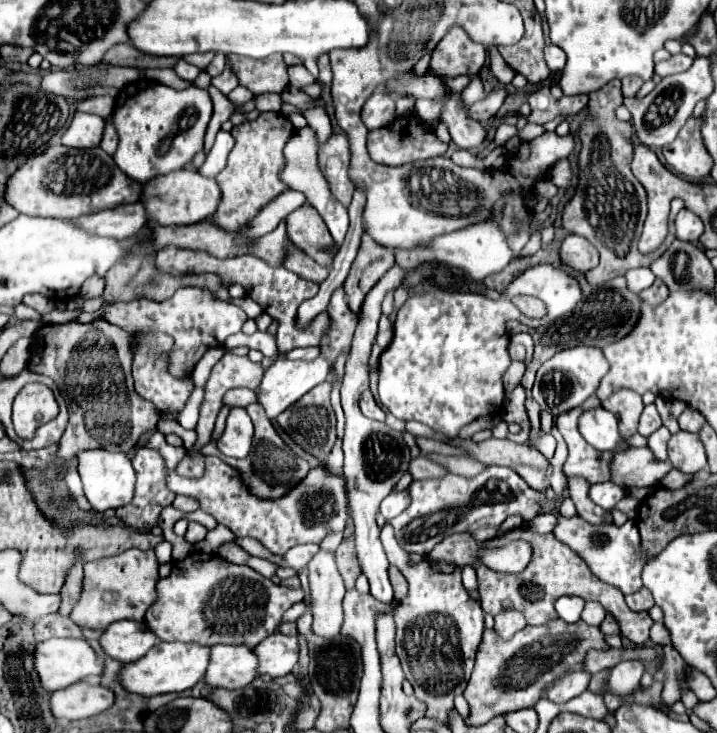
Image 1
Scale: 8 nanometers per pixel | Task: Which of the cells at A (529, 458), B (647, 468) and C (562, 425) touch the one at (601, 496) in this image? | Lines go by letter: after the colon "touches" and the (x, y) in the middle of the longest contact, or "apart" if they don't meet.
A: apart
B: touches (618, 484)
C: touches (600, 482)

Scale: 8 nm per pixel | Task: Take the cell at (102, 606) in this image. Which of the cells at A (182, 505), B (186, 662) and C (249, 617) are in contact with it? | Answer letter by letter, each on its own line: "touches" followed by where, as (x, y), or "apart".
A: apart
B: apart
C: touches (154, 600)

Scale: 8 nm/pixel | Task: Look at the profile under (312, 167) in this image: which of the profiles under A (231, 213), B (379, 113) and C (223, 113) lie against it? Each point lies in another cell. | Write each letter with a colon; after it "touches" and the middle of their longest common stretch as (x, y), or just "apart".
A: touches (284, 161)
B: apart
C: apart

